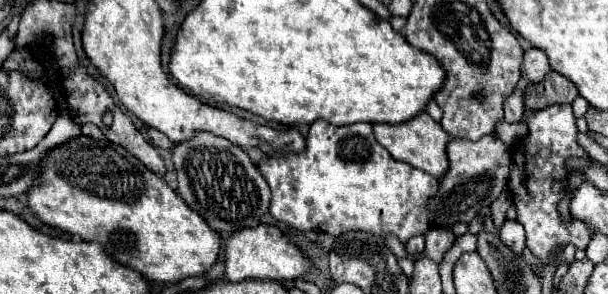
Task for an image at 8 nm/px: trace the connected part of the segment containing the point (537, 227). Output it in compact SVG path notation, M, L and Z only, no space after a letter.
M571 104L563 106L547 106L543 110L523 110L525 124L529 128L527 136L523 136L519 142L513 144L513 150L517 156L521 156L519 164L509 164L509 182L507 188L513 196L513 204L517 208L517 220L523 224L527 232L527 248L535 258L539 258L541 264L549 264L553 252L559 248L573 244L575 248L587 248L589 244L589 226L585 222L579 222L577 218L569 216L571 220L565 222L559 214L559 202L575 192L575 188L569 186L569 170L565 162L569 158L581 158L587 156L587 152L577 142L577 124L571 110Z

